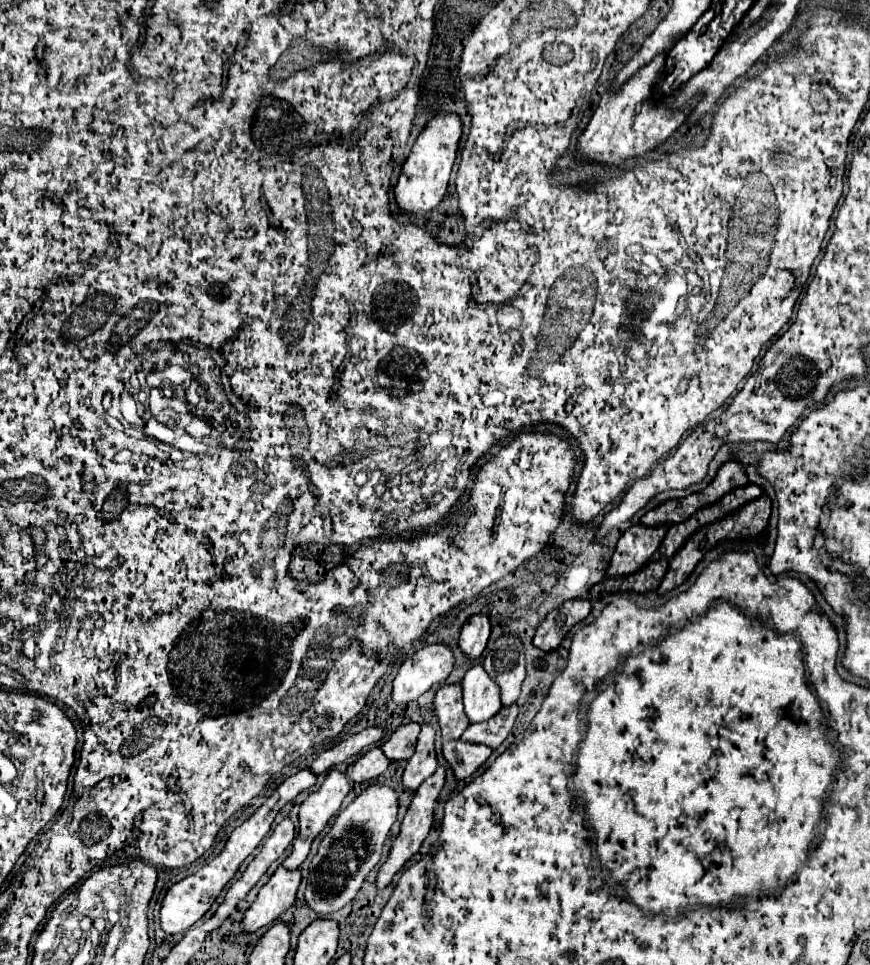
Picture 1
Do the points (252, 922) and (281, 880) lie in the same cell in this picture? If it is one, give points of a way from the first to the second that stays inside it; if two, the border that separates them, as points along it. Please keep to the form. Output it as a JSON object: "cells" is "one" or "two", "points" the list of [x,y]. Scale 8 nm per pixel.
{"cells":"one","points":[[262,908]]}

